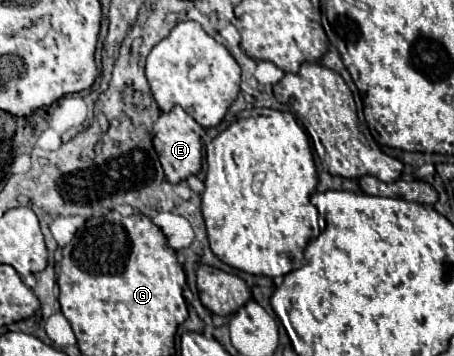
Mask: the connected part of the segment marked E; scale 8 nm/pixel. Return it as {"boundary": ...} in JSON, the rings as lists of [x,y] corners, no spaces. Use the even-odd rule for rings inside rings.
{"boundary":[[[174,107],[170,113],[162,113],[154,123],[154,149],[170,183],[180,183],[190,175],[196,175],[202,167],[202,139],[196,129],[200,129],[198,123],[182,107]]]}

